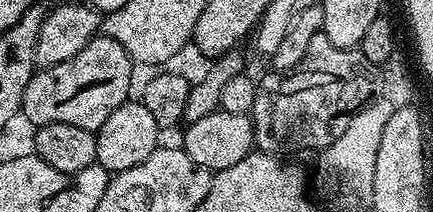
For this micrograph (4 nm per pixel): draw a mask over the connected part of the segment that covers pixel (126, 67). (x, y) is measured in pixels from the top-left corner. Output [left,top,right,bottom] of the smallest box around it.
[21,35,135,130]

